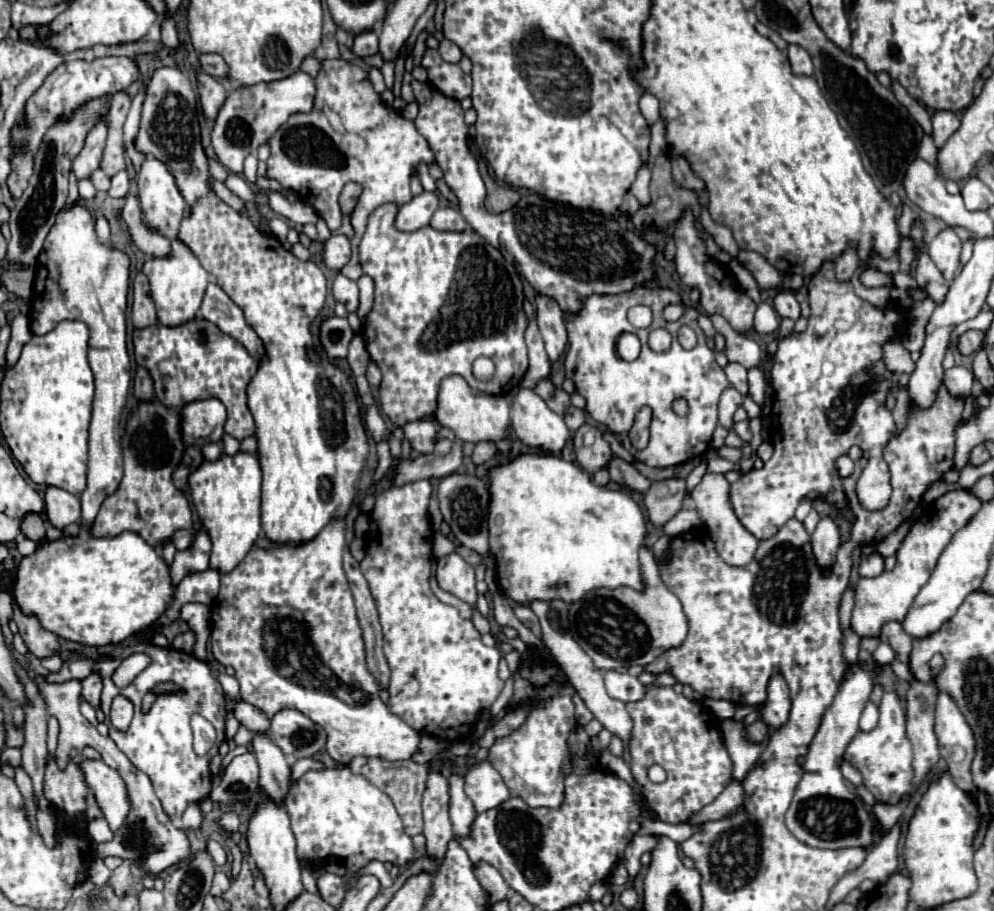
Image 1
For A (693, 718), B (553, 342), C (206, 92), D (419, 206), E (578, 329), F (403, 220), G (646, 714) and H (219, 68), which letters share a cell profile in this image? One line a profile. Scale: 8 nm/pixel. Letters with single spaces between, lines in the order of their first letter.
A G
B
C
D F
E
H

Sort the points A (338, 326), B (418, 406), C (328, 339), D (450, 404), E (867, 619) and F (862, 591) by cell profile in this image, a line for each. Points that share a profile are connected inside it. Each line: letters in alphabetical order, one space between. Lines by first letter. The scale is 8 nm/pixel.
A C
B
D
E F

